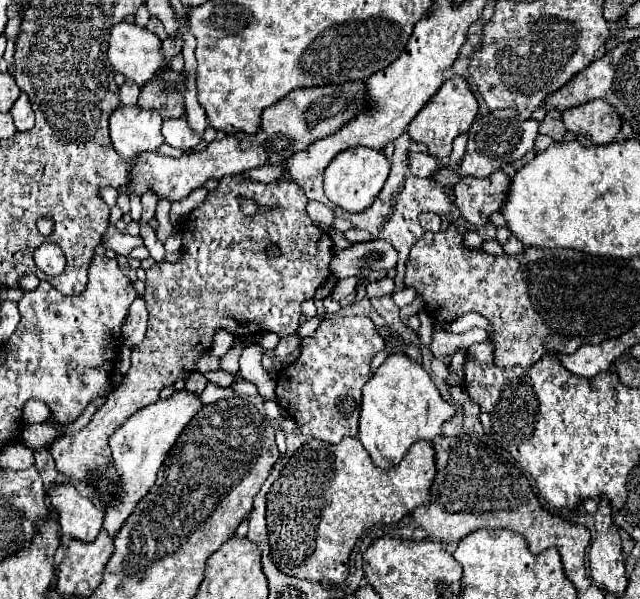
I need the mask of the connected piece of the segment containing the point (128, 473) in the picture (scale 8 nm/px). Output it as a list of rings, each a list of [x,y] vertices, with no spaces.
[[[185,388],[175,390],[171,398],[159,400],[159,402],[139,410],[123,426],[119,426],[115,430],[115,434],[111,434],[109,446],[111,446],[111,452],[113,452],[117,474],[121,476],[121,490],[117,494],[115,504],[111,508],[107,508],[107,516],[105,516],[105,522],[103,522],[103,528],[111,536],[117,534],[117,530],[123,526],[127,516],[133,512],[135,504],[155,484],[157,470],[163,464],[163,460],[167,458],[171,446],[175,444],[175,438],[179,438],[179,434],[183,432],[183,426],[187,426],[187,422],[191,422],[191,418],[201,408],[203,408],[203,402],[201,402],[199,394],[189,392]]]

